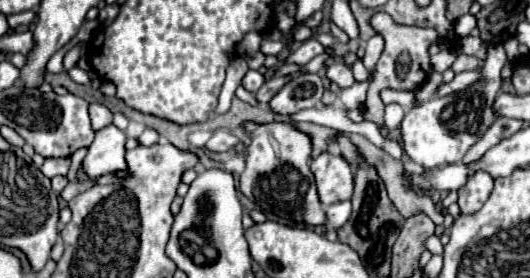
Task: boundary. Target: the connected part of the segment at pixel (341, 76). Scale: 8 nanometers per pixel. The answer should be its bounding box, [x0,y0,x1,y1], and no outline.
[325,58,356,90]

